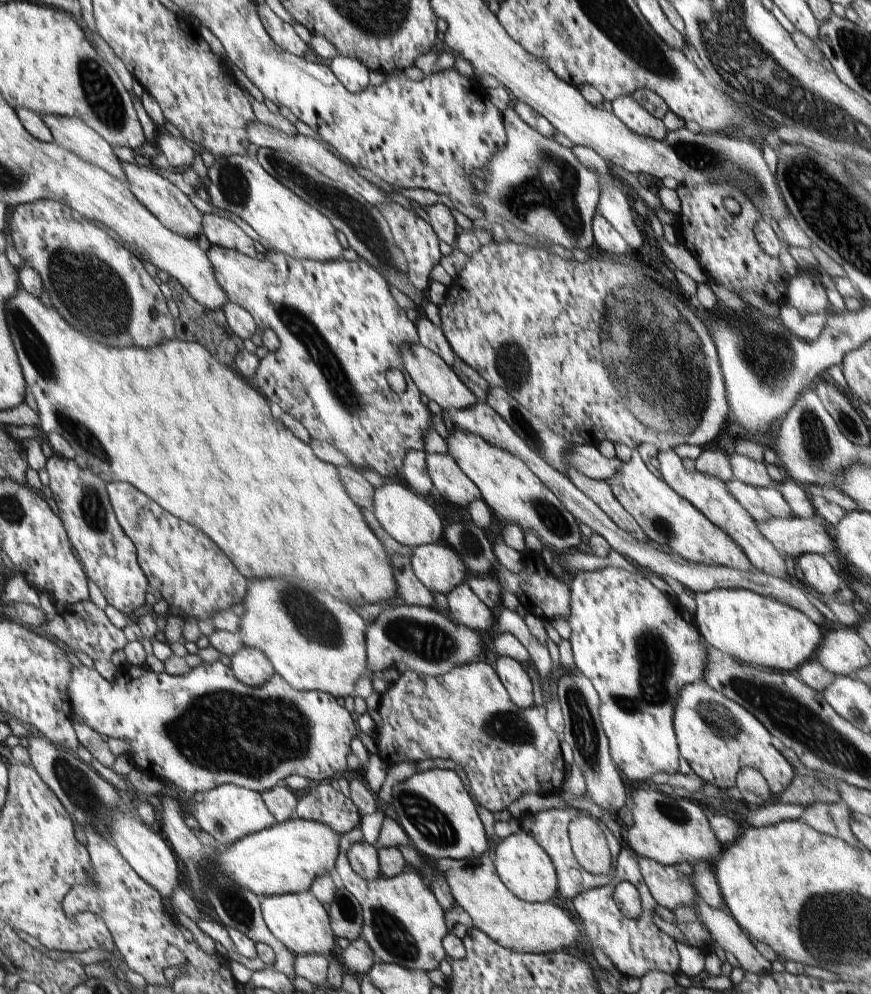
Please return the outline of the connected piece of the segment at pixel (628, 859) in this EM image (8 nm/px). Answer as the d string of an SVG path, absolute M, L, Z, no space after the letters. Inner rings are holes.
M629 848L625 850L625 854L621 854L621 858L613 864L611 870L611 880L607 886L601 888L591 888L587 892L577 894L571 904L575 914L579 916L579 920L583 922L583 932L587 936L589 946L597 946L611 962L613 966L623 974L623 976L635 976L641 978L645 972L665 972L675 976L679 972L679 954L677 954L677 942L673 938L669 938L667 934L663 934L653 922L651 922L651 912L653 906L657 904L651 896L651 892L647 890L647 886L643 884L637 860L633 858L635 852ZM619 882L631 882L641 898L641 914L633 920L627 918L619 912L619 908L613 902L613 890Z

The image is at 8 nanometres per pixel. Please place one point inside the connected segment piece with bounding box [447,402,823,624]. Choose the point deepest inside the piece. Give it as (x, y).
(481, 420)

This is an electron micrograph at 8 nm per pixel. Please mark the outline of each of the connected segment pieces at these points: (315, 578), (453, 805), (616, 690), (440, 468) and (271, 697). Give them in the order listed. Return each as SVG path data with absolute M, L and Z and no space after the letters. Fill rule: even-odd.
M23 286L17 288L17 294L5 302L5 312L7 312L7 324L9 324L9 334L13 340L13 350L17 352L17 362L21 366L23 380L29 388L29 392L35 398L35 410L39 418L39 428L43 434L59 434L77 456L85 458L85 464L93 472L101 472L109 476L113 482L127 482L133 484L137 490L147 494L151 500L155 500L161 508L165 508L169 514L189 522L191 526L199 528L205 532L219 548L223 554L229 556L233 566L247 578L271 578L271 576L295 576L299 580L307 578L313 588L319 588L323 592L329 592L341 602L353 602L357 606L363 604L375 604L387 598L393 598L397 588L395 588L395 578L391 574L391 562L381 546L379 538L373 534L369 524L365 522L361 508L349 498L341 478L339 470L333 464L323 462L321 458L315 458L315 452L311 446L299 442L279 420L275 420L269 410L271 406L265 406L265 400L255 392L253 388L249 390L249 384L241 380L237 374L233 378L233 372L225 366L221 366L203 346L195 342L183 342L183 340L167 340L159 346L153 348L111 348L103 346L85 334L77 332L71 328L53 308L47 308L41 304L41 300L33 294L29 294Z
M435 766L429 772L417 772L409 776L407 780L395 784L391 788L391 806L397 814L397 822L407 834L411 846L427 860L471 860L483 854L487 850L487 834L483 830L483 824L479 820L479 814L475 814L475 804L471 802L469 794L465 792L459 776L453 770L437 770Z
M605 566L605 568L593 570L593 572L577 572L569 582L569 594L571 594L571 600L569 600L569 612L565 616L565 622L569 624L569 630L571 630L569 632L569 644L571 644L571 652L573 652L575 672L583 674L593 684L595 692L599 696L599 718L601 718L601 726L605 730L605 736L609 740L609 754L611 754L613 764L631 782L639 782L639 780L649 782L647 778L655 772L669 772L669 774L679 772L679 746L677 746L677 736L673 730L675 702L677 702L677 696L685 684L693 684L693 682L703 680L705 666L707 666L707 648L705 648L707 644L701 638L697 626L693 624L693 620L687 618L687 614L683 610L677 610L663 592L659 592L651 582L647 582L641 572L629 572L623 568L613 568L613 566Z
M427 454L425 466L437 494L453 506L467 508L471 502L481 500L477 484L459 468L451 454Z
M203 662L201 666L191 668L185 676L171 676L165 672L157 674L157 672L151 672L143 664L139 668L137 666L125 666L125 670L121 670L113 682L107 682L95 672L95 668L87 668L81 664L81 666L71 666L71 678L69 678L67 690L69 690L69 704L71 704L75 718L81 718L83 724L87 724L97 734L107 736L109 740L123 740L129 746L125 756L131 760L133 768L137 768L139 772L143 772L151 778L157 778L157 780L167 778L171 786L183 788L183 792L187 792L189 796L195 790L207 792L207 790L213 790L213 788L223 786L223 784L235 784L235 786L241 786L241 788L247 788L247 790L261 794L261 792L271 790L277 784L283 784L283 780L291 774L299 774L299 776L303 776L307 780L315 780L315 782L329 782L329 778L335 778L335 776L351 776L345 770L345 766L349 766L349 754L353 754L353 738L357 738L357 730L359 730L359 726L357 726L359 716L355 716L355 710L349 710L349 706L345 706L345 702L341 702L341 698L337 698L333 694L315 692L315 690L299 692L293 686L289 686L289 682L285 682L285 678L281 678L279 674L273 674L263 686L249 688L243 682L239 682L233 676L231 668L223 666L221 662L213 662L213 664Z

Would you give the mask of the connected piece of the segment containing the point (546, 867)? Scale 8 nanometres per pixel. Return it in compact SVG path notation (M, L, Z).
M525 832L505 836L495 846L493 866L495 866L495 874L505 884L505 888L525 902L531 902L531 904L549 902L549 898L555 896L555 892L557 892L557 872L551 864L549 854Z

